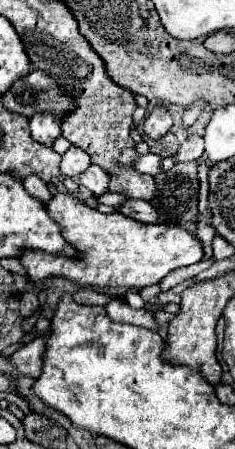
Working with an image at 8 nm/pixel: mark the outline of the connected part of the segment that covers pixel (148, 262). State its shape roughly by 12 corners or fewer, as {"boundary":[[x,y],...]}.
{"boundary":[[70,194],[48,214],[80,254],[26,250],[30,280],[146,288],[202,260],[168,224],[102,214]]}

